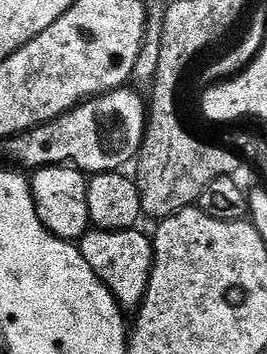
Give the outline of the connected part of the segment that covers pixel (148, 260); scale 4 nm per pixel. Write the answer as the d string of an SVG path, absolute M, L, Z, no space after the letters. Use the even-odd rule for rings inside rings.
M88 230L82 239L78 240L79 252L89 261L89 269L97 273L97 277L113 293L113 297L124 309L138 308L143 301L143 294L151 280L151 270L155 264L155 248L152 240L142 235L142 230L101 231Z

